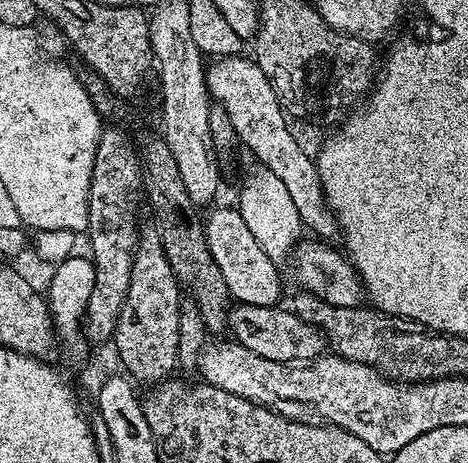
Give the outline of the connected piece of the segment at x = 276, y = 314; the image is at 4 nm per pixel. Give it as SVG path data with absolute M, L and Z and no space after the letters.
M233 304L228 310L227 332L236 344L262 355L262 359L285 363L311 363L325 352L324 334L295 317L286 307Z

